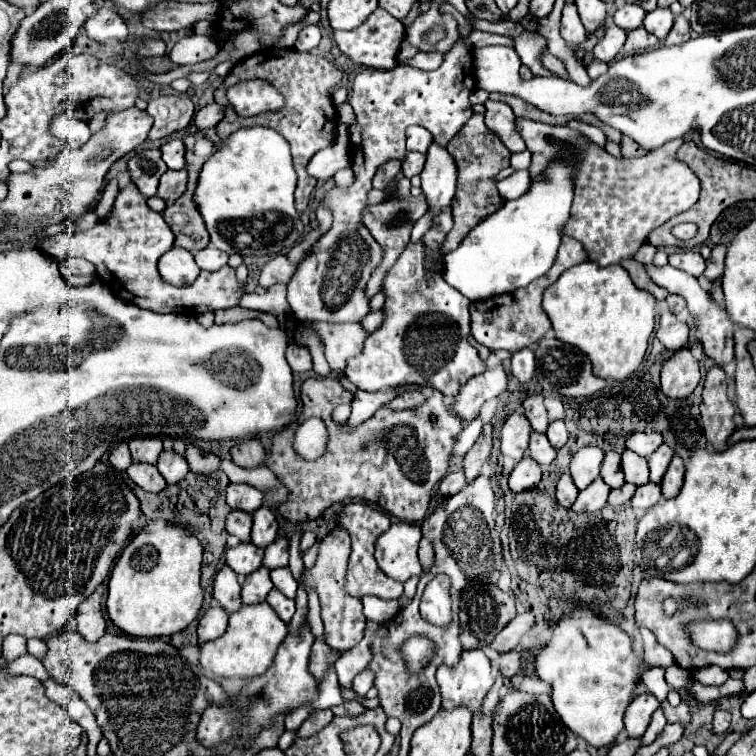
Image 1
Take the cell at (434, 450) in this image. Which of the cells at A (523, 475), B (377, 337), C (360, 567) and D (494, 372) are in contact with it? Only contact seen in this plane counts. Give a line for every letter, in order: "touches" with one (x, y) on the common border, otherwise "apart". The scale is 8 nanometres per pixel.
A: apart
B: touches (437, 390)
C: touches (358, 500)
D: touches (457, 414)

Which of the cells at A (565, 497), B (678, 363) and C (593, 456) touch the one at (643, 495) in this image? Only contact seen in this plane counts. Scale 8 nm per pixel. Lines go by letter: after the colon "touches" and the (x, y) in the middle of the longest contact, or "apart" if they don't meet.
A: apart
B: apart
C: apart

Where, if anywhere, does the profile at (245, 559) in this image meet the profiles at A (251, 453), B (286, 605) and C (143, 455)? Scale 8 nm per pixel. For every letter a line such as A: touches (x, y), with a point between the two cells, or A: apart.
A: apart
B: apart
C: apart

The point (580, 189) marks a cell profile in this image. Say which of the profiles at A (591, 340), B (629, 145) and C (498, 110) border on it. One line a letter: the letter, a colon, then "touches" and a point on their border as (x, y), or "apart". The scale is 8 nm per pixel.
A: touches (603, 265)
B: touches (634, 156)
C: touches (520, 133)

